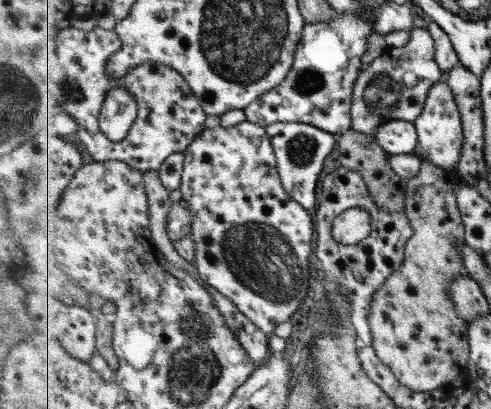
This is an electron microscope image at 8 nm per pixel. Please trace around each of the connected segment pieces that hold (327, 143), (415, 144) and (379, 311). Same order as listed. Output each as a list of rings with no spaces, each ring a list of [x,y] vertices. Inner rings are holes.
[[[275,123],[266,126],[276,148],[280,177],[284,188],[308,210],[317,206],[317,184],[327,156],[335,150],[335,135],[316,125],[303,123]]]
[[[390,120],[387,124],[381,124],[375,135],[390,154],[415,153],[420,146],[416,125],[408,120]]]
[[[423,160],[417,176],[407,181],[405,211],[414,233],[408,240],[404,263],[389,275],[383,286],[376,289],[370,308],[373,348],[378,358],[391,368],[401,384],[415,392],[425,393],[448,383],[455,384],[469,369],[470,324],[464,322],[450,299],[450,286],[459,273],[466,274],[460,252],[460,246],[465,243],[466,228],[458,207],[457,186],[458,178],[455,175],[429,160]]]

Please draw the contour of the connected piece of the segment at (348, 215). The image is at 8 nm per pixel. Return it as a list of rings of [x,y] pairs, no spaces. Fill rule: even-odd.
[[[363,207],[344,210],[334,222],[334,237],[342,243],[357,245],[372,231],[371,213]]]

